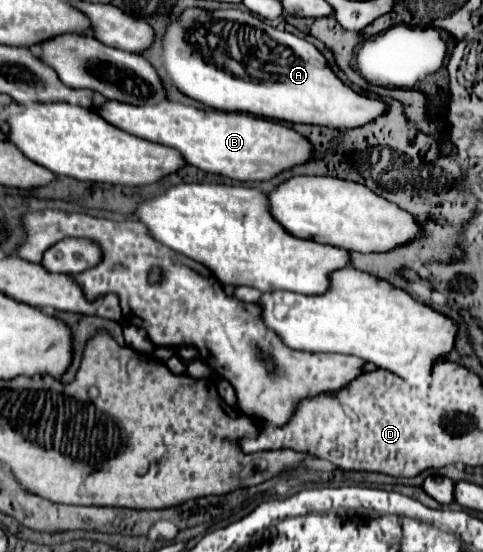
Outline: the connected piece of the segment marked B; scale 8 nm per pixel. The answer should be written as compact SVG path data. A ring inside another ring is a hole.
M110 100L100 108L100 116L132 136L176 148L188 164L204 172L228 176L240 182L272 180L280 172L300 166L314 156L314 146L294 128L240 112L222 112L212 108L200 110L170 100L156 106L132 106Z

